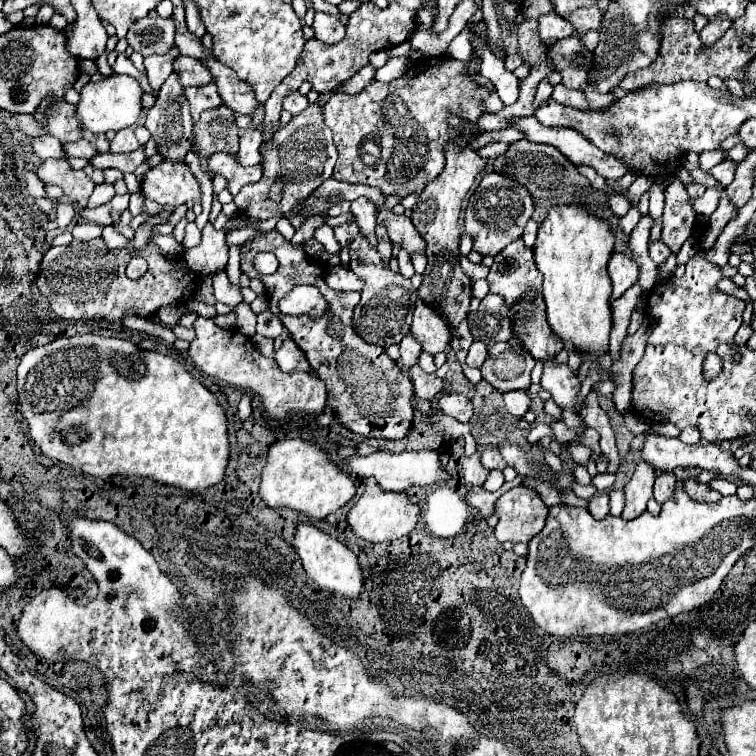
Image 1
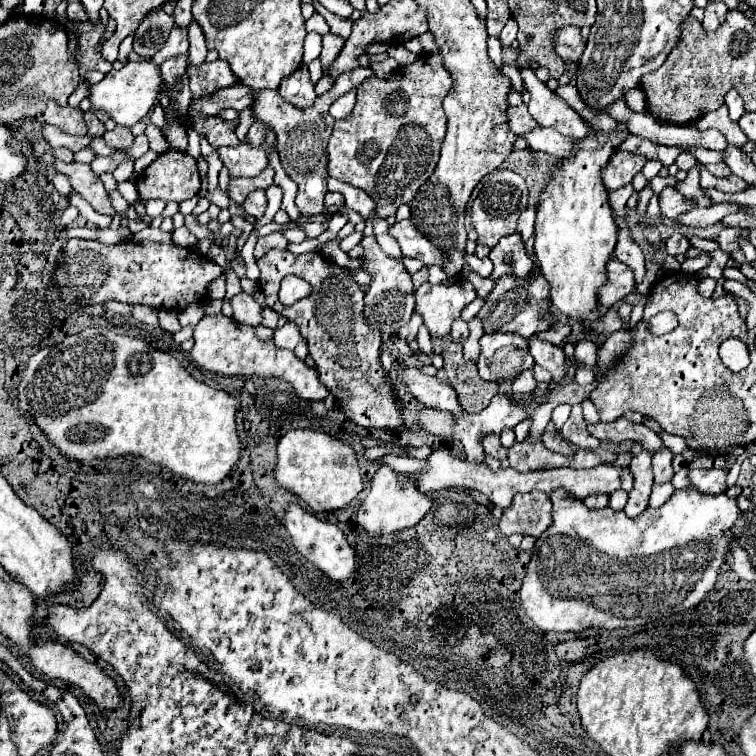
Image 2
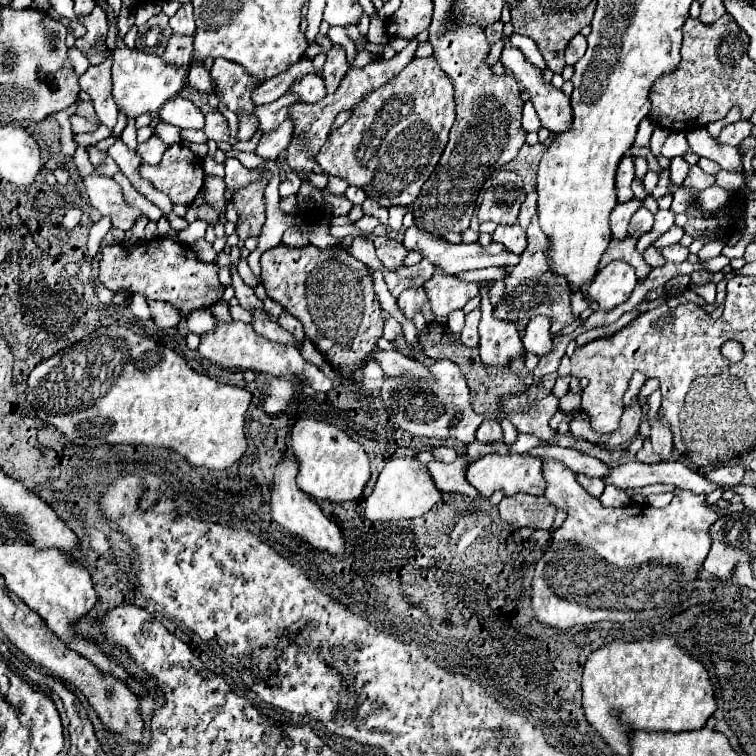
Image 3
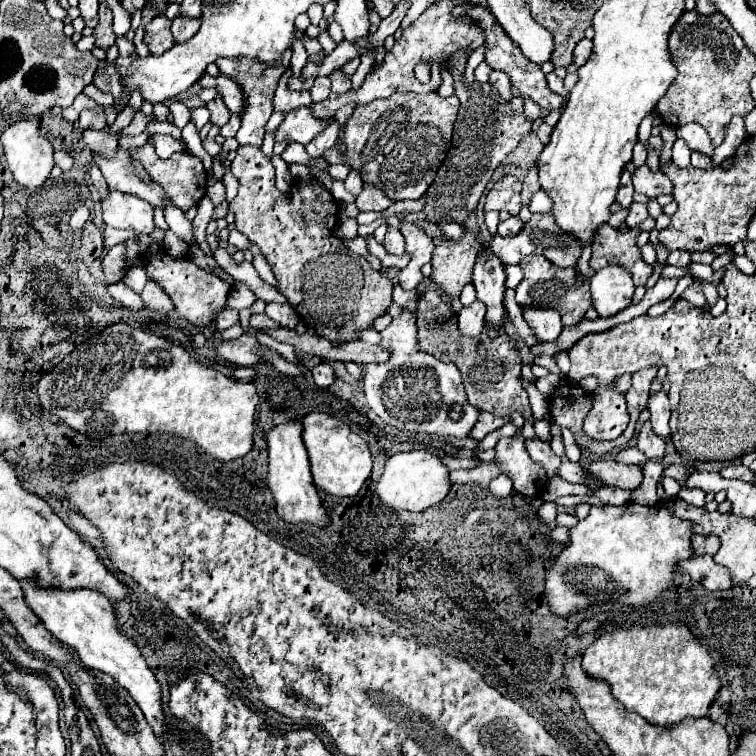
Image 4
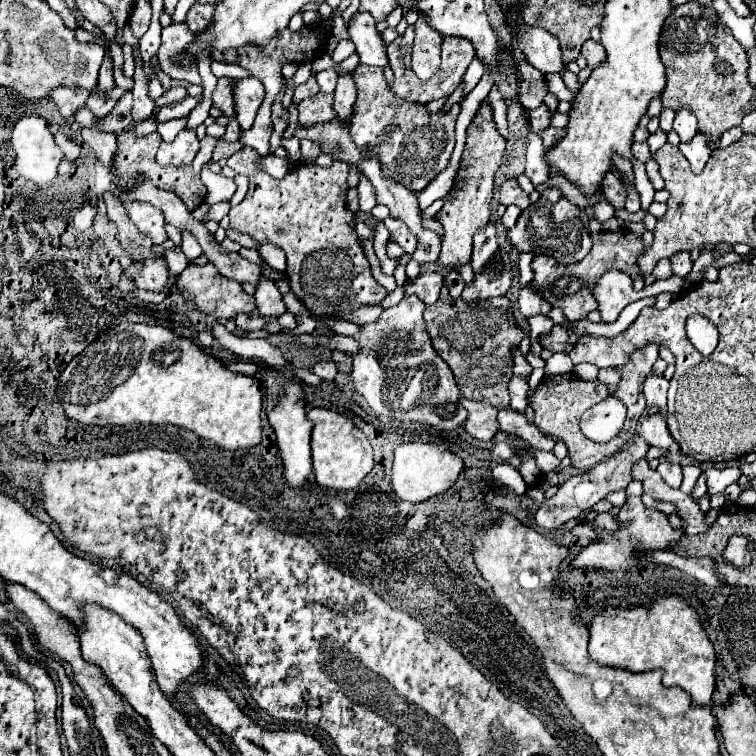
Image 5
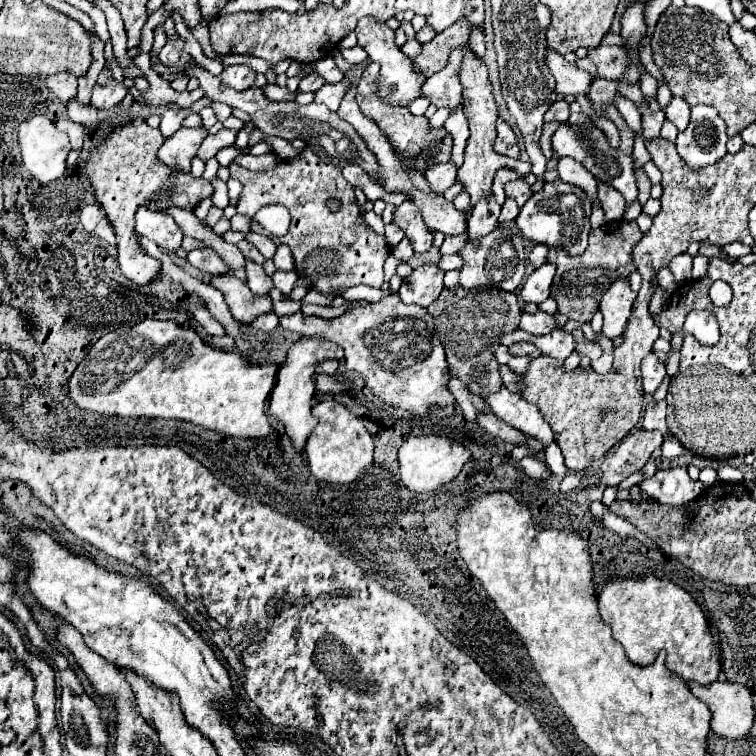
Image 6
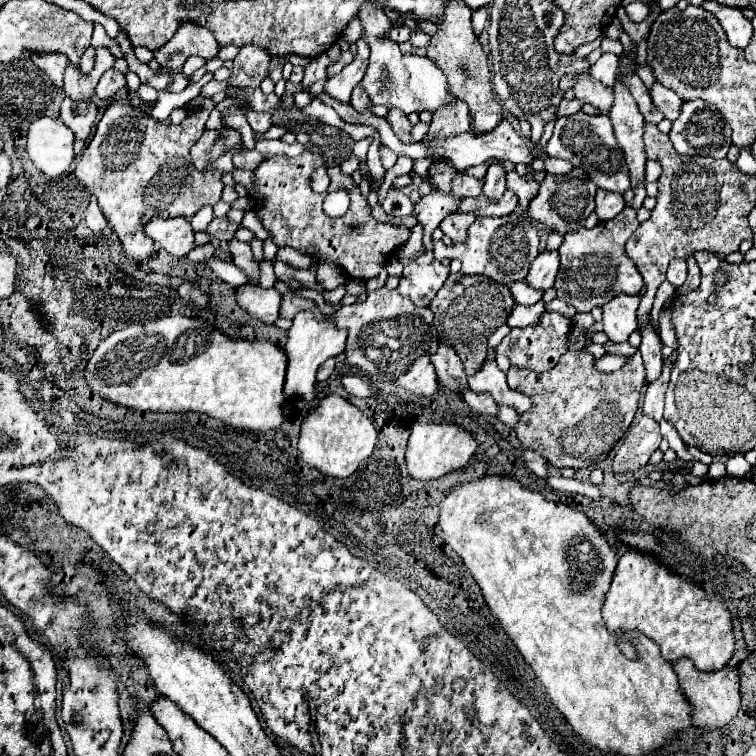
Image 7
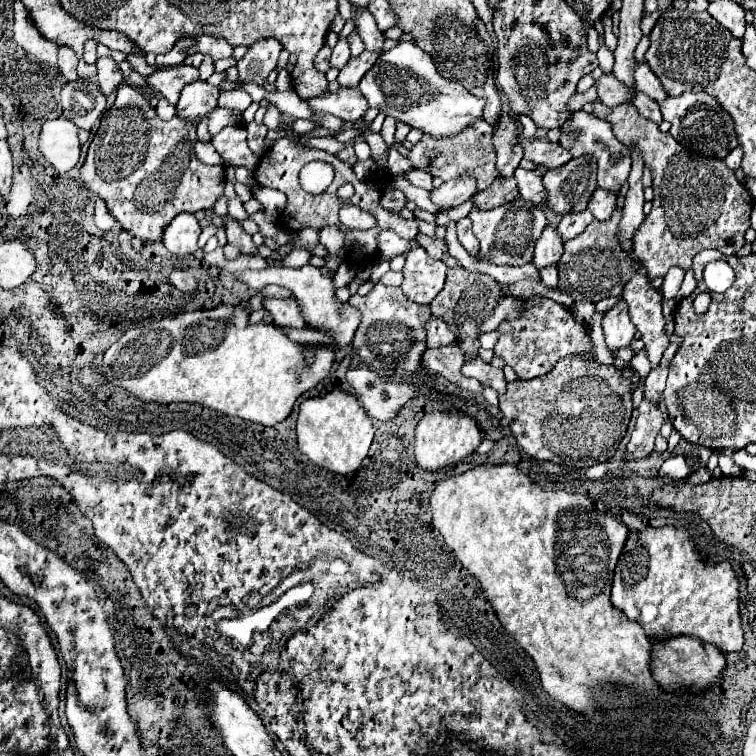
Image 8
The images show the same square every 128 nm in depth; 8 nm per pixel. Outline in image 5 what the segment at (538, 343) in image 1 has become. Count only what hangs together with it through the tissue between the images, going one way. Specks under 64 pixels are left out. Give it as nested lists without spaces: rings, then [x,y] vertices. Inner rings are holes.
[[[508,206],[506,212],[504,212],[504,216],[502,216],[502,224],[510,230],[510,228],[516,224],[516,220],[518,220],[520,214],[522,214],[520,208],[516,208],[516,206]]]

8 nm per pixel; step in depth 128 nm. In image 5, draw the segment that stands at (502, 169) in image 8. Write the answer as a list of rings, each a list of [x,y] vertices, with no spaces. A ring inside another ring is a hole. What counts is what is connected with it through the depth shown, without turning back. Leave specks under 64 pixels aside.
[[[490,222],[484,230],[476,232],[474,238],[474,252],[472,252],[472,268],[476,274],[484,270],[484,266],[492,260],[492,256],[498,254],[498,244],[496,244],[496,228]]]

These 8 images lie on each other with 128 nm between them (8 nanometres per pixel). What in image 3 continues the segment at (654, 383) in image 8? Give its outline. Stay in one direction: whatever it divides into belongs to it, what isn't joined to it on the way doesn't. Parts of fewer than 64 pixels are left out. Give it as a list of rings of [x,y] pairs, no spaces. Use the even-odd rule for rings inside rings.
[[[646,440],[646,442],[644,442],[642,450],[636,454],[636,460],[638,460],[638,462],[644,462],[644,464],[656,464],[656,462],[660,462],[660,456],[652,452],[650,440]]]

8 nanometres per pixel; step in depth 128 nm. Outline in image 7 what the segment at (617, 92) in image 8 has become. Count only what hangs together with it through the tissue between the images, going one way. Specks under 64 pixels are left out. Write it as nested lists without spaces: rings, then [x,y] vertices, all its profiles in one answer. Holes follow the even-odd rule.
[[[588,72],[574,74],[574,96],[582,102],[590,102],[600,110],[600,114],[608,114],[612,108],[612,90],[594,80]]]

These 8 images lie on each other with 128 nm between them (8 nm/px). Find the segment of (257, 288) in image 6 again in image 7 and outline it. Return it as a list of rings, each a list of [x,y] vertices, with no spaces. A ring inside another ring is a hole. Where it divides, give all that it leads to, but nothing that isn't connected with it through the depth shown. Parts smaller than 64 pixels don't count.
[[[230,240],[230,252],[232,252],[232,258],[234,258],[234,264],[244,270],[244,274],[248,276],[248,280],[252,284],[258,284],[258,278],[260,278],[260,266],[258,262],[254,260],[252,256],[252,250],[250,250],[250,244],[244,244],[244,242],[238,242],[238,240]]]

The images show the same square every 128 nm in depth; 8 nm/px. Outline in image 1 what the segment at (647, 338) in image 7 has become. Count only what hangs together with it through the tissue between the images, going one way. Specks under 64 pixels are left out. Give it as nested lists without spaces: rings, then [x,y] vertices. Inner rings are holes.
[[[658,472],[656,484],[654,484],[654,500],[658,504],[670,500],[676,492],[676,476],[672,472]]]

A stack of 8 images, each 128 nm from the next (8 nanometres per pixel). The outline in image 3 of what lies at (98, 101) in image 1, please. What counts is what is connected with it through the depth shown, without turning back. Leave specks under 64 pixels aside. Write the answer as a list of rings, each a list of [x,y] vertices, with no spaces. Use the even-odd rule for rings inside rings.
[[[116,40],[114,66],[112,66],[112,98],[118,106],[118,112],[126,118],[138,118],[142,114],[158,112],[158,108],[174,98],[186,80],[188,68],[168,66],[160,56],[144,54],[140,50],[130,50],[122,40]]]

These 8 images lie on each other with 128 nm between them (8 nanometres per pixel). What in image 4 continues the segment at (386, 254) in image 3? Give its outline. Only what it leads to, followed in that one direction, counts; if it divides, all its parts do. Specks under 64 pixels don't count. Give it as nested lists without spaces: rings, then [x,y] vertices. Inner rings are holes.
[[[388,228],[386,240],[384,240],[384,248],[388,254],[404,254],[404,236],[400,234],[400,230],[396,228]]]

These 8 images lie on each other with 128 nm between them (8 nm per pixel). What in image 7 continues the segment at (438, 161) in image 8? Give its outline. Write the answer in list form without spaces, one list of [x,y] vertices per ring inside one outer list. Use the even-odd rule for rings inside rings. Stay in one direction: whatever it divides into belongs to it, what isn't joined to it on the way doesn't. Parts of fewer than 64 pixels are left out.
[[[456,98],[452,106],[442,106],[434,112],[428,134],[434,136],[456,136],[470,132],[470,114],[464,100]],[[458,172],[456,174],[456,178],[454,178],[454,182],[452,182],[452,192],[456,194],[456,196],[480,196],[480,192],[482,192],[482,180],[478,180],[478,178],[472,178],[472,176],[464,176],[462,172]]]

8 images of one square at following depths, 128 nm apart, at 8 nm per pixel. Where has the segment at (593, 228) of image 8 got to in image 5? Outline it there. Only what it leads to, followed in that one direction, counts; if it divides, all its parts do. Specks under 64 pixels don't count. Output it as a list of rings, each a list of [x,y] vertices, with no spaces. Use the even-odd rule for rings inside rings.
[[[600,230],[600,232],[592,232],[590,236],[592,236],[592,250],[578,264],[558,264],[548,256],[534,256],[532,260],[532,270],[534,270],[534,278],[530,282],[532,288],[540,292],[546,302],[560,308],[568,320],[582,320],[588,316],[588,312],[598,308],[598,302],[592,296],[592,286],[606,270],[616,268],[630,274],[632,278],[642,276],[638,266],[638,256],[642,252],[642,238],[638,238],[630,230],[622,230],[622,232]]]

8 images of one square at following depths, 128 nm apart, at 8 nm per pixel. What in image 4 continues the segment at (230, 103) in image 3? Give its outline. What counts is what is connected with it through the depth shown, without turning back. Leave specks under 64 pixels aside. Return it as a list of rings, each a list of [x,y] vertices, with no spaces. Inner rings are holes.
[[[290,50],[288,54],[284,54],[284,58],[280,58],[280,62],[276,62],[276,66],[264,66],[264,62],[252,62],[250,58],[218,58],[216,66],[220,68],[220,74],[232,78],[244,92],[244,112],[242,112],[242,126],[236,134],[236,140],[240,144],[250,144],[250,146],[262,146],[262,138],[264,138],[264,126],[272,114],[272,94],[275,94],[276,88],[282,76],[282,72],[288,68],[288,60],[290,60]]]

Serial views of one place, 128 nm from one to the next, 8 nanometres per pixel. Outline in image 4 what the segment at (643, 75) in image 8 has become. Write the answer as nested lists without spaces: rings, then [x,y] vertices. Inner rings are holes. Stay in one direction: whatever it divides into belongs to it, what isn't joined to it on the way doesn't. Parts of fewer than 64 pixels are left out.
[[[690,122],[686,126],[676,128],[676,136],[682,138],[696,152],[712,156],[714,150],[716,150],[716,146],[712,144],[712,138],[708,136],[708,132],[700,124],[696,124],[696,122]]]

